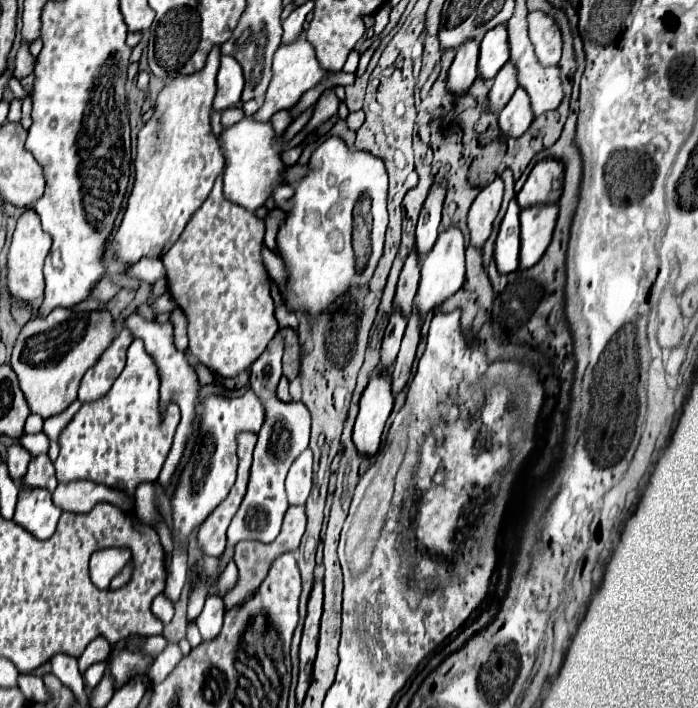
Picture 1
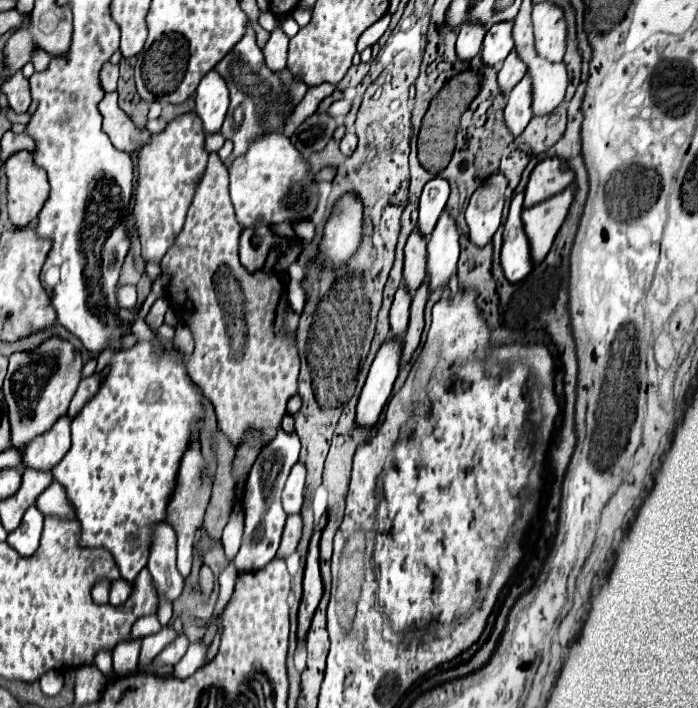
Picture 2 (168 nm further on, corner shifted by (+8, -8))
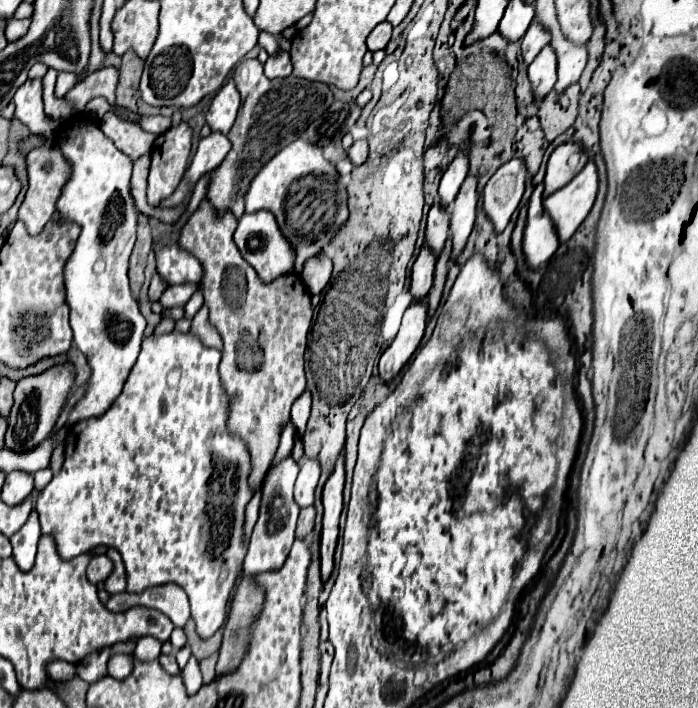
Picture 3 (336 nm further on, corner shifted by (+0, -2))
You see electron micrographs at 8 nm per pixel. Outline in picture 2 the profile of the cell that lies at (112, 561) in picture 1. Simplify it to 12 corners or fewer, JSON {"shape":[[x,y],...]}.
{"shape":[[150,342],[110,374],[52,468],[134,582],[202,420],[184,362]]}

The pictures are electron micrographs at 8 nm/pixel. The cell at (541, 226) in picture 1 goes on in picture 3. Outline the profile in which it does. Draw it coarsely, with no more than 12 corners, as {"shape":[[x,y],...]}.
{"shape":[[590,160],[544,200],[560,242],[592,210],[598,170]]}

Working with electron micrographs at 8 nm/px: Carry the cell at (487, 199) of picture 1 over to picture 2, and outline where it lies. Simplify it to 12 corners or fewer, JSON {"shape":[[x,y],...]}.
{"shape":[[486,178],[466,208],[468,238],[486,246],[498,230],[506,186]]}

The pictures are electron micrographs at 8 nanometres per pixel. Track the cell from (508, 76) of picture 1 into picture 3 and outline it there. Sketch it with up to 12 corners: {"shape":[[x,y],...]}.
{"shape":[[530,24],[522,38],[522,56],[530,64],[548,44],[548,32]]}

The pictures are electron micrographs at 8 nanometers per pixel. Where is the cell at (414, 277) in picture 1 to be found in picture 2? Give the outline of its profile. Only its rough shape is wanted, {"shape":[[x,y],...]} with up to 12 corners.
{"shape":[[412,230],[404,246],[402,284],[416,292],[426,276],[426,238]]}

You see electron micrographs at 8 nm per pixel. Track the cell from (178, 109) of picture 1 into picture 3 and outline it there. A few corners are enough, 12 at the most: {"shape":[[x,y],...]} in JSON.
{"shape":[[186,122],[152,146],[148,204],[180,184],[192,148]]}

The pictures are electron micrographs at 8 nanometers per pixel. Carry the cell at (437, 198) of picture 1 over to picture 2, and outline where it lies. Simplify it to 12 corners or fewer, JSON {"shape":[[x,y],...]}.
{"shape":[[440,176],[420,196],[418,230],[432,234],[450,188]]}

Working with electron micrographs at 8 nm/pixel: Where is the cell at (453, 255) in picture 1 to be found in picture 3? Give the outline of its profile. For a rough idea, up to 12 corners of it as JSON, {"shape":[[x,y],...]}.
{"shape":[[468,176],[450,206],[452,262],[476,220],[478,178]]}

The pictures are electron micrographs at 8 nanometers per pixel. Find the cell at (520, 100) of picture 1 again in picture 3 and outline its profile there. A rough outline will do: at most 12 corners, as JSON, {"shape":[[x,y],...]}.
{"shape":[[544,46],[528,68],[536,102],[556,82],[556,54]]}

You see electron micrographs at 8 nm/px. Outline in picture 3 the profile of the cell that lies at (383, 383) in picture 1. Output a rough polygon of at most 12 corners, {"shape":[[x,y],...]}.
{"shape":[[414,300],[398,336],[380,358],[380,376],[392,380],[410,360],[426,330],[428,306]]}

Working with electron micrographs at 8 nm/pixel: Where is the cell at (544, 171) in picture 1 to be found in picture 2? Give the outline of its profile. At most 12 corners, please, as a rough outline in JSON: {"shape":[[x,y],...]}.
{"shape":[[560,158],[542,160],[530,174],[524,208],[560,194],[574,172]]}

